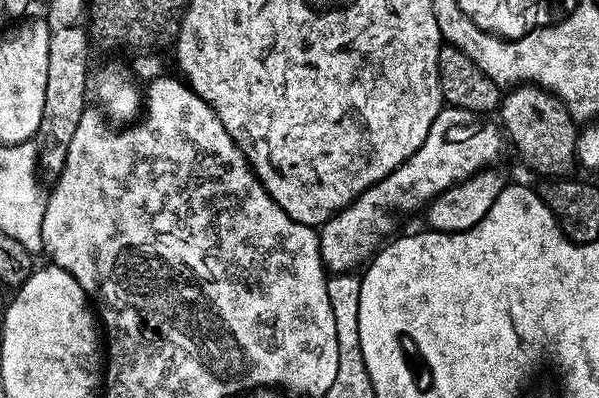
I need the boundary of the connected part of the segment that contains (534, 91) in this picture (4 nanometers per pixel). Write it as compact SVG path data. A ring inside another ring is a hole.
M519 84L507 89L500 103L500 126L505 137L514 141L518 154L538 176L566 176L576 166L579 127L557 94L541 86Z

